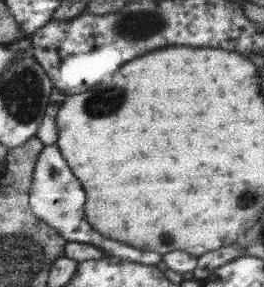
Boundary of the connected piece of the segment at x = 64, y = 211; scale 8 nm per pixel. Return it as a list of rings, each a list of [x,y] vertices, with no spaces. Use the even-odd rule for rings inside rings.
[[[56,144],[43,146],[40,151],[38,162],[35,164],[34,174],[31,179],[30,189],[30,208],[38,219],[42,219],[48,227],[55,228],[67,242],[84,243],[94,245],[98,249],[102,249],[106,255],[111,257],[122,257],[122,259],[132,259],[134,263],[148,263],[154,265],[160,261],[160,255],[152,253],[152,251],[140,251],[128,245],[122,245],[118,241],[110,241],[102,235],[98,235],[94,229],[90,229],[90,225],[84,219],[84,191],[78,183],[78,179],[72,175],[72,171],[68,169],[67,161],[63,159],[63,155],[59,151]],[[146,259],[146,261],[144,261]]]

